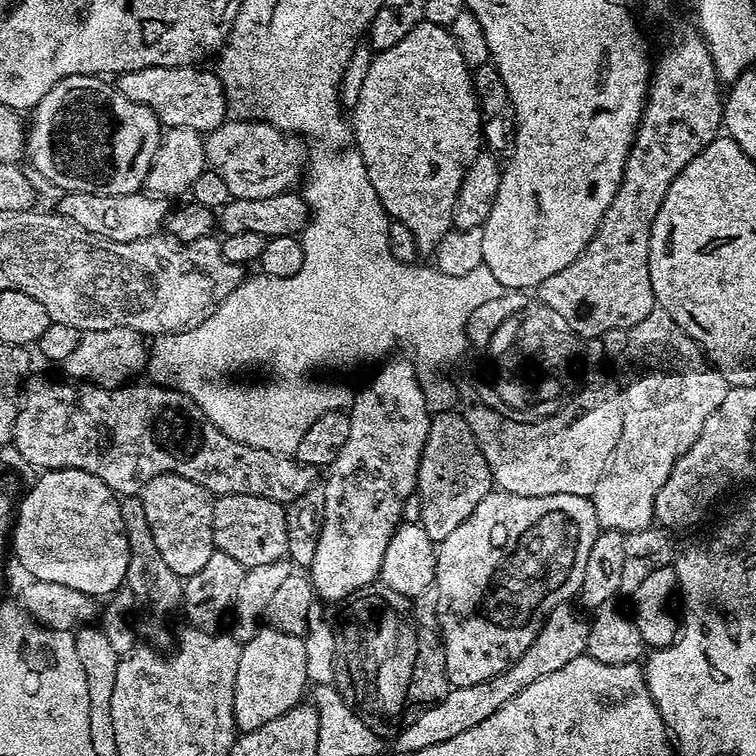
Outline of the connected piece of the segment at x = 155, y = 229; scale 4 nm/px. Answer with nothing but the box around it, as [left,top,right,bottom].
[58,190,170,242]

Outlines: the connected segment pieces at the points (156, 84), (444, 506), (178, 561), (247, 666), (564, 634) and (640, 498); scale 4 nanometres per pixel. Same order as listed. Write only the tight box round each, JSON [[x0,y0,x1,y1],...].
[[116,66,227,134],[415,411,493,541],[138,474,214,578],[233,626,309,733],[395,603,589,754],[591,307,729,533]]

